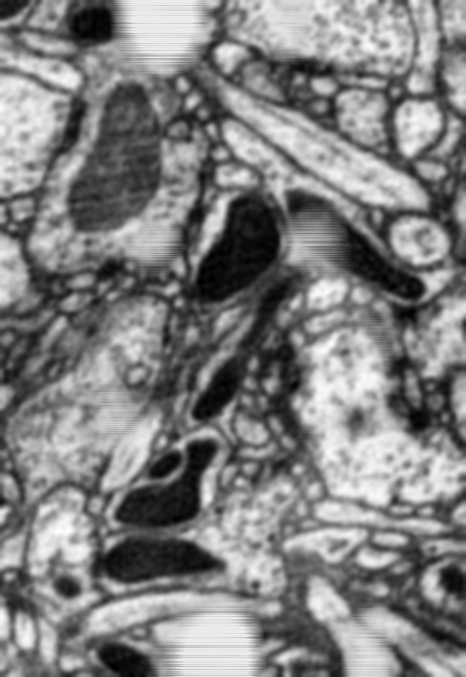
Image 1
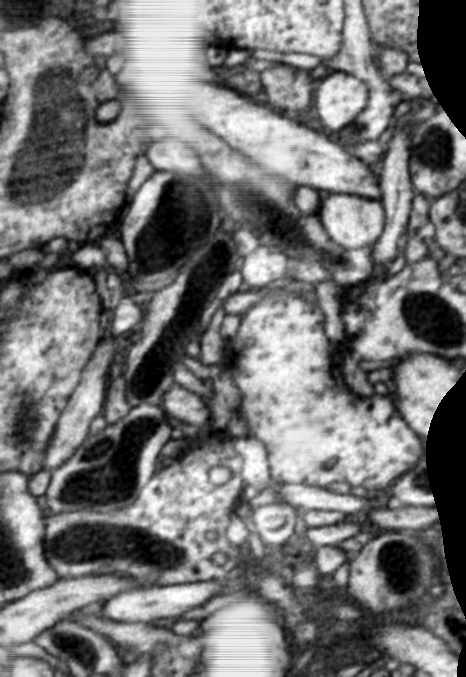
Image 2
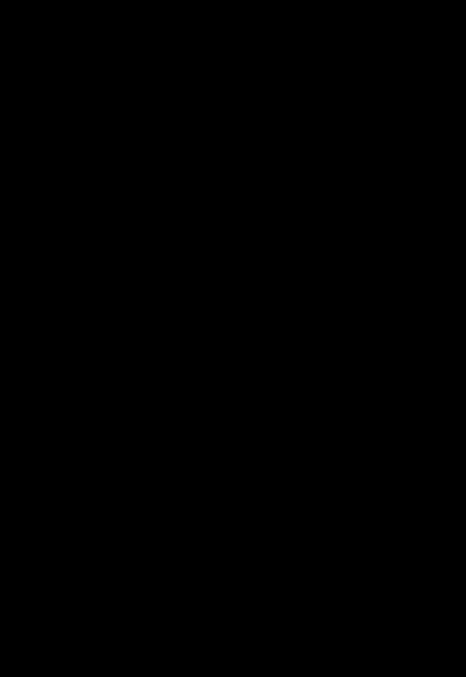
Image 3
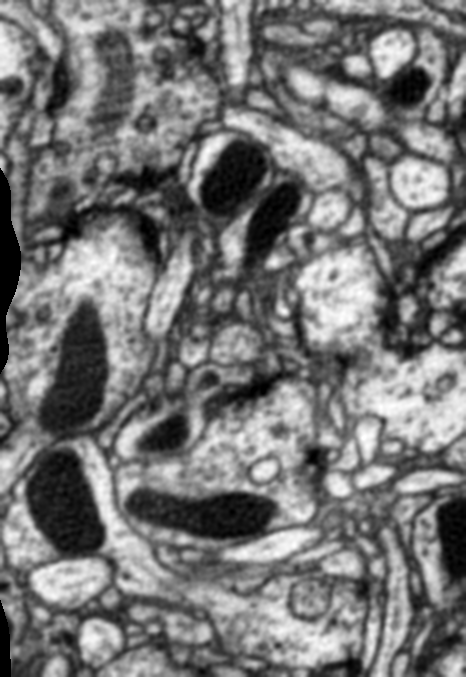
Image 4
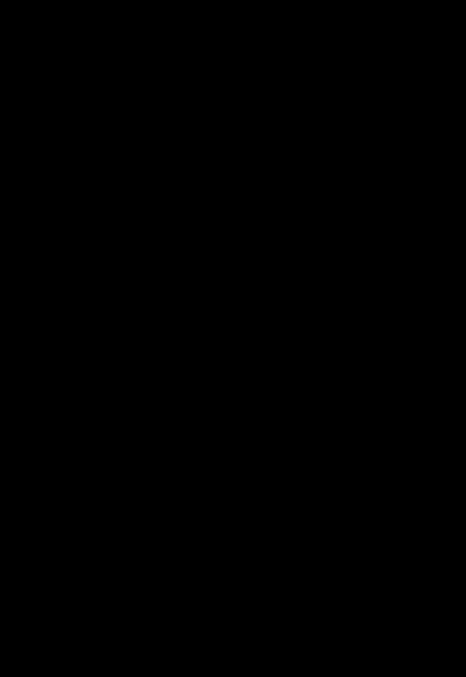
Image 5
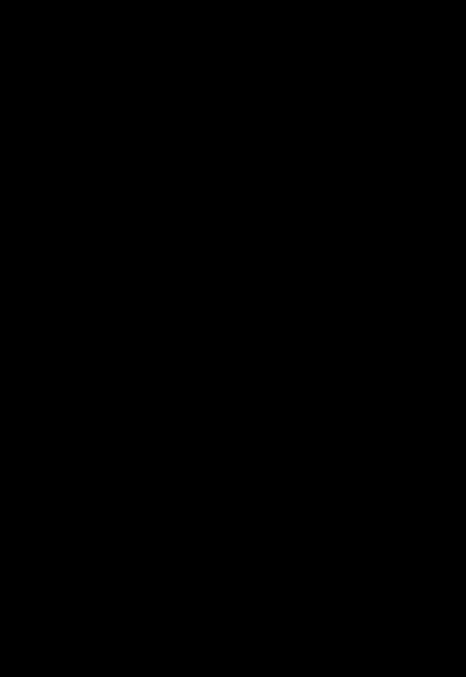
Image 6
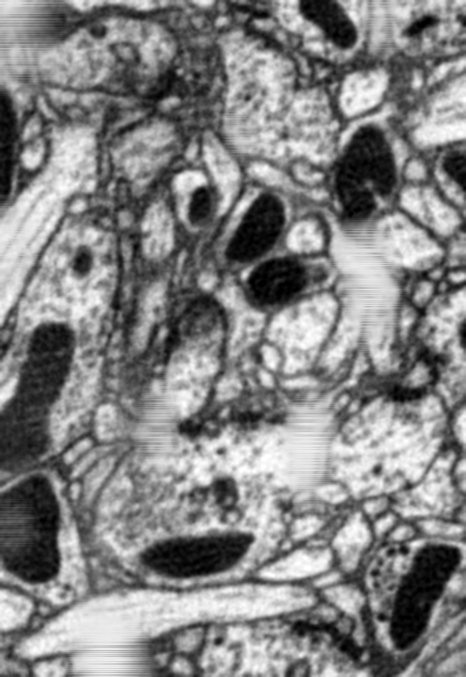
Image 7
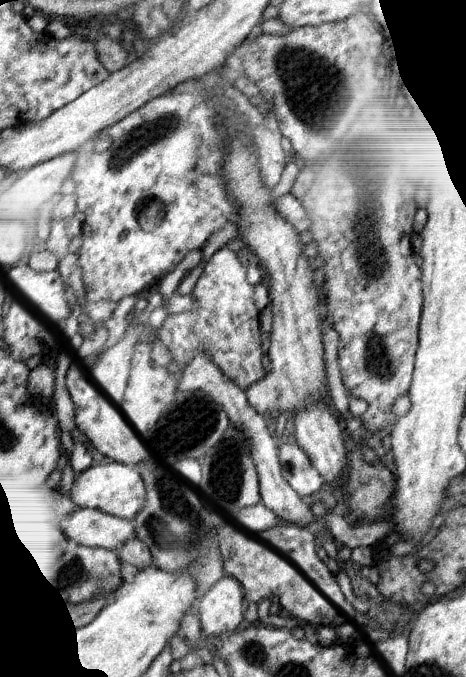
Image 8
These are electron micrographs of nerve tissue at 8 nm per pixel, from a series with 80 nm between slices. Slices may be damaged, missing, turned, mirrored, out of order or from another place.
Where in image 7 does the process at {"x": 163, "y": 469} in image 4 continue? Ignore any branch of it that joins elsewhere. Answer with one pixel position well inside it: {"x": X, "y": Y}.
{"x": 145, "y": 521}

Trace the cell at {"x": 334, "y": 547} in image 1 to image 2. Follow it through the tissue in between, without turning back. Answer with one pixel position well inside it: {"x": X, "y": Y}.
{"x": 275, "y": 523}

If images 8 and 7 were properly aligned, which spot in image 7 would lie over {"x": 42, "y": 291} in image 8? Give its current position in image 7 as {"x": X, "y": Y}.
{"x": 345, "y": 466}

